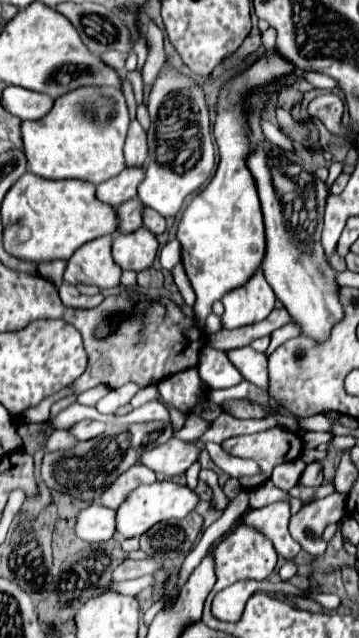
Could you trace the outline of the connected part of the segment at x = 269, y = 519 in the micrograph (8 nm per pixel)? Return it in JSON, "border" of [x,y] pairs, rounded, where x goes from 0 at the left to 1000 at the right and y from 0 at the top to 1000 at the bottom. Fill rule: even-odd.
{"border":[[[777,785],[727,798],[699,798],[660,817],[660,823],[694,823],[705,829],[721,829],[760,851],[772,870],[816,876],[838,864],[838,857],[827,848],[816,848],[799,829],[808,810],[808,792],[794,785]]]}

